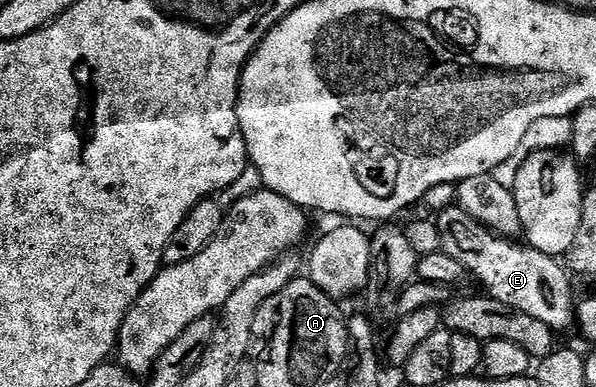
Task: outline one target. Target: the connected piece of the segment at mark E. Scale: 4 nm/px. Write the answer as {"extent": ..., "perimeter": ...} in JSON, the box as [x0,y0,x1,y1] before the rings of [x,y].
{"extent":[435,204,575,332],"perimeter":[[[456,204],[440,211],[435,221],[441,237],[440,253],[459,260],[466,275],[470,279],[475,278],[488,297],[499,300],[499,304],[507,304],[507,308],[535,316],[535,320],[547,324],[547,328],[555,332],[574,325],[575,297],[573,286],[569,283],[571,274],[562,263],[562,267],[557,263],[560,261],[554,255],[544,254],[534,246],[494,234],[479,224],[479,220],[467,216],[467,212],[463,212]]]}

